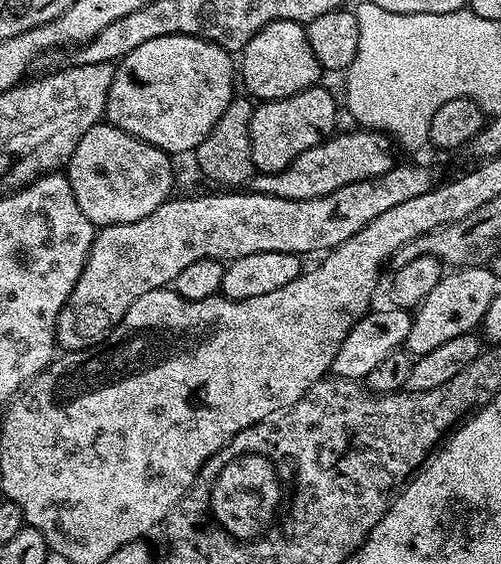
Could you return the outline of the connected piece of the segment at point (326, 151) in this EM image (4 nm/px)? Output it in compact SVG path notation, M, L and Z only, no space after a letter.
M353 130L343 134L333 134L318 146L310 146L290 166L277 172L262 172L253 175L250 181L251 191L261 192L274 198L290 198L291 200L309 200L322 198L326 194L334 194L334 190L342 190L342 186L350 186L350 182L362 182L378 178L378 174L386 174L393 164L397 163L397 149L393 141L382 132L371 130Z

